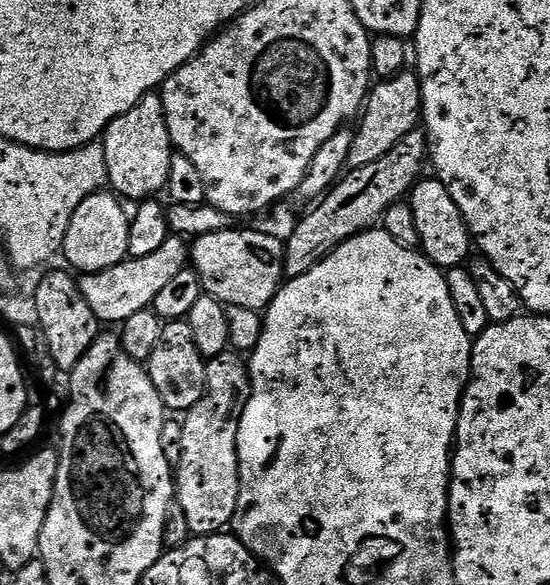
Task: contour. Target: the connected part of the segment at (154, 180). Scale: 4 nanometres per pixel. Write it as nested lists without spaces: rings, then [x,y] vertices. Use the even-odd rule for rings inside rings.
[[[159,92],[148,93],[126,115],[118,115],[118,119],[110,122],[102,134],[102,144],[106,151],[108,185],[121,198],[140,203],[165,192],[174,150],[164,114],[164,99]]]

